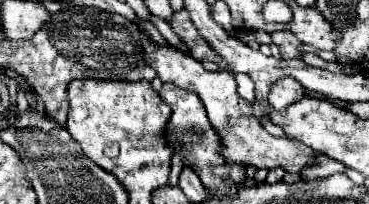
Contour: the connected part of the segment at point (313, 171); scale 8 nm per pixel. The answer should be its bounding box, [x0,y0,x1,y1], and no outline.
[301,155,345,179]

